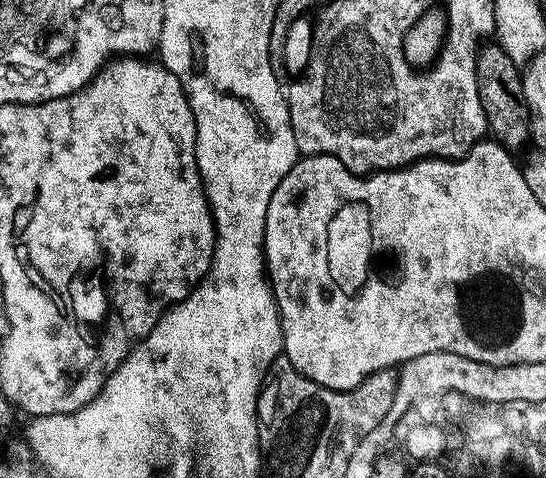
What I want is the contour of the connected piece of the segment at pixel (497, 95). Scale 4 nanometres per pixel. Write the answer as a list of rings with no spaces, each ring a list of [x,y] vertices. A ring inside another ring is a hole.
[[[499,45],[481,46],[476,57],[476,80],[484,116],[491,138],[501,147],[515,149],[530,139],[528,106],[524,100],[524,81],[517,60],[512,59]]]

